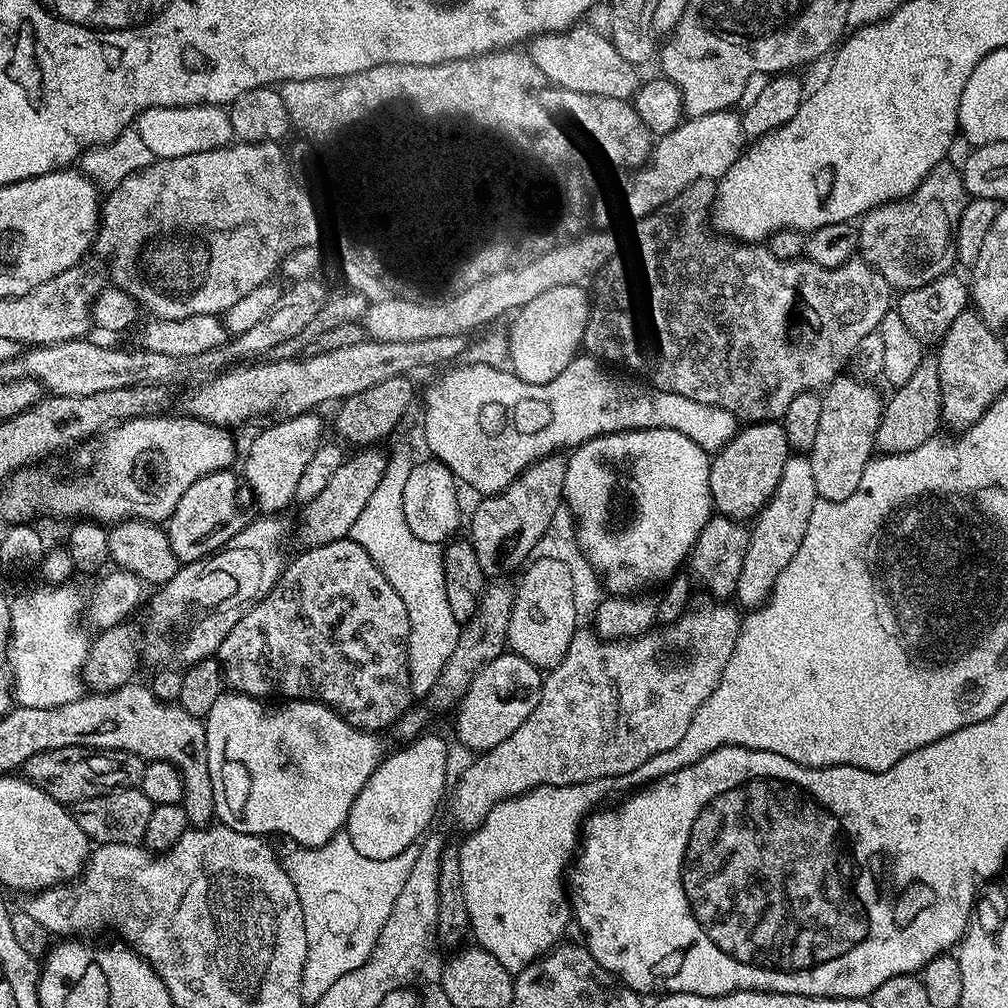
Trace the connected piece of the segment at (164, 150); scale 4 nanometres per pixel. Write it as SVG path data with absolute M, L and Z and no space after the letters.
M218 104L147 108L136 117L134 129L158 160L202 154L202 150L218 150L234 140L227 107Z

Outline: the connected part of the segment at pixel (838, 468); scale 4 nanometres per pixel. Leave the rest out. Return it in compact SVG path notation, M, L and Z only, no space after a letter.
M842 374L823 391L822 411L820 413L817 435L814 444L808 451L808 457L813 471L815 490L817 495L828 501L841 501L850 498L862 480L862 474L869 461L873 459L875 451L875 434L882 418L884 400L870 386L858 382L848 374Z

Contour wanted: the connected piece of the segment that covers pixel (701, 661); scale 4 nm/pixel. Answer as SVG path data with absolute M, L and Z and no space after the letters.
M708 603L712 604L693 607L676 621L661 623L627 640L601 640L591 627L577 627L566 658L543 677L538 706L534 706L530 718L506 742L498 742L489 752L477 755L476 761L461 774L456 789L453 792L451 789L453 818L467 830L475 830L494 806L531 788L543 784L570 786L607 776L625 776L642 766L642 762L654 758L654 754L678 746L686 730L690 730L698 706L714 694L740 633L742 616L735 607L731 608L731 603Z

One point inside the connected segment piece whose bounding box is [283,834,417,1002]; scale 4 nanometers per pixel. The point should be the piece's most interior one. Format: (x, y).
(346, 898)

